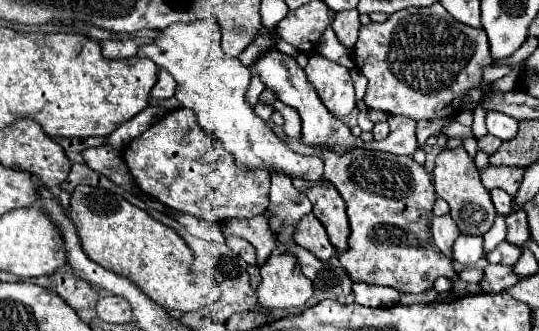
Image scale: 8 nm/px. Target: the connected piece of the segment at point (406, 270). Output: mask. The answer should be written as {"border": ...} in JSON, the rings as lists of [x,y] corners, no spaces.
{"border":[[[355,148],[343,156],[339,154],[335,156],[331,150],[321,150],[321,154],[325,160],[325,180],[329,180],[339,190],[339,194],[347,204],[351,236],[349,236],[349,250],[339,254],[339,260],[341,266],[349,272],[353,282],[391,286],[397,292],[423,292],[433,288],[433,282],[439,276],[445,276],[453,282],[455,296],[481,292],[479,284],[469,284],[459,278],[451,258],[439,252],[431,240],[431,218],[433,218],[433,204],[437,200],[437,194],[429,174],[421,164],[417,164],[411,156],[397,156],[387,152],[363,150],[363,148]]]}

